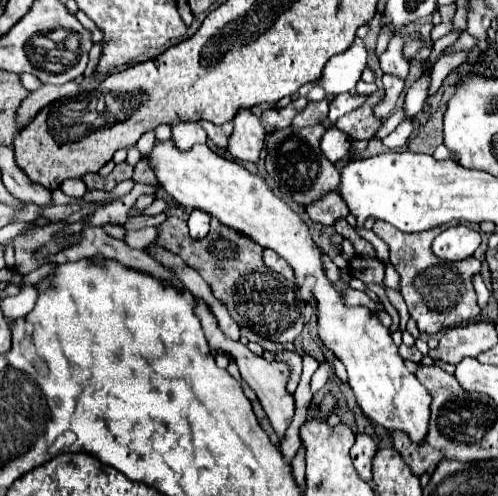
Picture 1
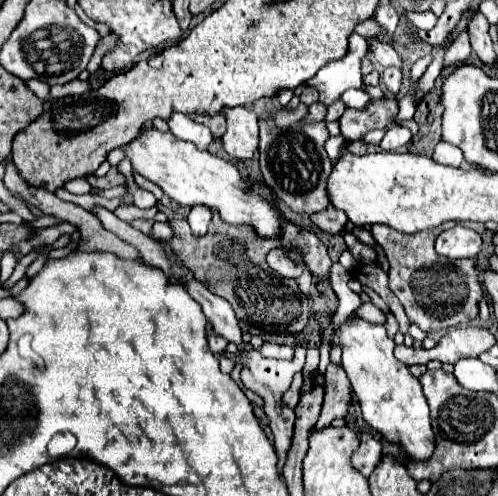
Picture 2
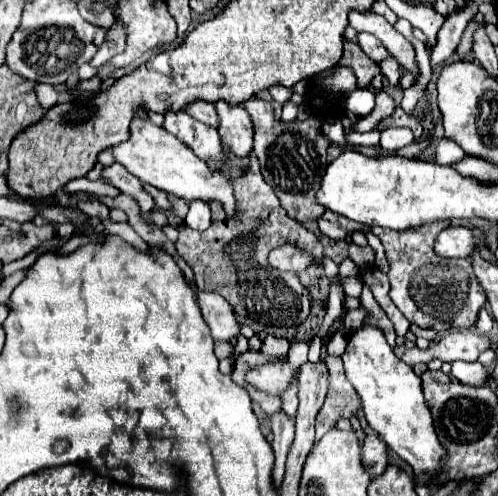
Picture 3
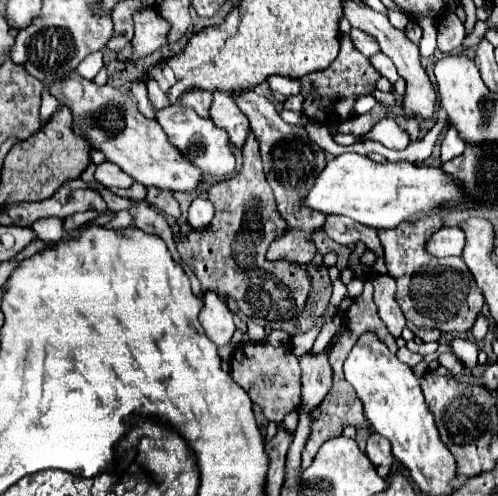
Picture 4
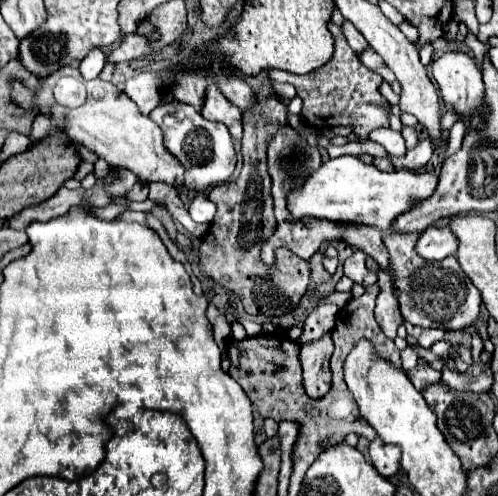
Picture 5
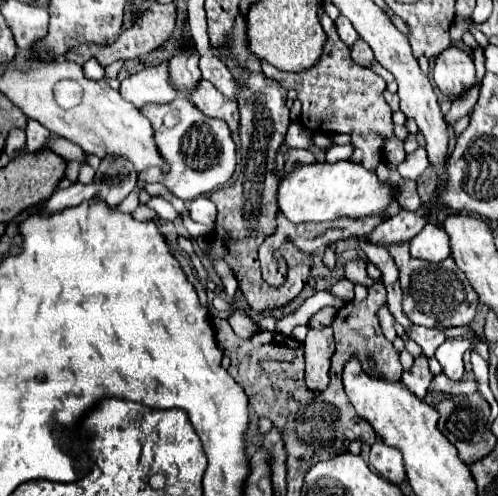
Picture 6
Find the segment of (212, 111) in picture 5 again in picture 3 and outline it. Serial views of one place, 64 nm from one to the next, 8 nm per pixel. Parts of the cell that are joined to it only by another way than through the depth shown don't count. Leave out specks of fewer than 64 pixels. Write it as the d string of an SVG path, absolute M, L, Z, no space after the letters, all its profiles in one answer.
M216 102L220 116L218 134L222 144L236 156L246 158L252 152L252 118L244 106L230 106L228 102Z

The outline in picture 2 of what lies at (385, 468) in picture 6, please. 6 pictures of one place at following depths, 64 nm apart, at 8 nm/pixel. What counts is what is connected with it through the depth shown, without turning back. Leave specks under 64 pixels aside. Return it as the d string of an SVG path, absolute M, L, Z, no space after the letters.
M362 432L360 434L360 446L352 454L352 466L364 478L368 478L372 474L372 470L378 466L380 458L382 458L382 444L380 444L380 440L376 440L370 432Z

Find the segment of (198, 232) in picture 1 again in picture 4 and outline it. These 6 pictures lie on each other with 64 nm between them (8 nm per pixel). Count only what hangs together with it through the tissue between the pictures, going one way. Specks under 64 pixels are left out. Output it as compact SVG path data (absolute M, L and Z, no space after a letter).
M194 198L190 208L188 208L188 216L186 216L186 222L192 226L192 228L206 228L210 224L214 216L214 206L208 198Z

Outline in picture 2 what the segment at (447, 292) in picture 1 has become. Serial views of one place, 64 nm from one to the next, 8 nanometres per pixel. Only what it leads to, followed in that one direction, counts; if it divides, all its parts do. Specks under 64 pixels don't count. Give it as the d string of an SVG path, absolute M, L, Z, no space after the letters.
M374 224L370 230L390 262L388 280L392 292L404 304L410 322L424 332L430 332L438 324L442 326L442 322L450 326L456 322L466 322L468 318L476 318L478 300L482 296L482 286L478 282L478 268L474 258L448 260L434 252L436 234L440 234L444 228L446 226L438 226L416 234L404 234L384 224Z

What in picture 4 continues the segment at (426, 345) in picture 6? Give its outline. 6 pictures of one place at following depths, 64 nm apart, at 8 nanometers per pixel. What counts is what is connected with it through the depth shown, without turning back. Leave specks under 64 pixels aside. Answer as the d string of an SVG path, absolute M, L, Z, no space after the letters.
M408 324L408 328L422 340L422 342L434 342L440 338L438 330L428 330L428 328L416 328L414 324Z

